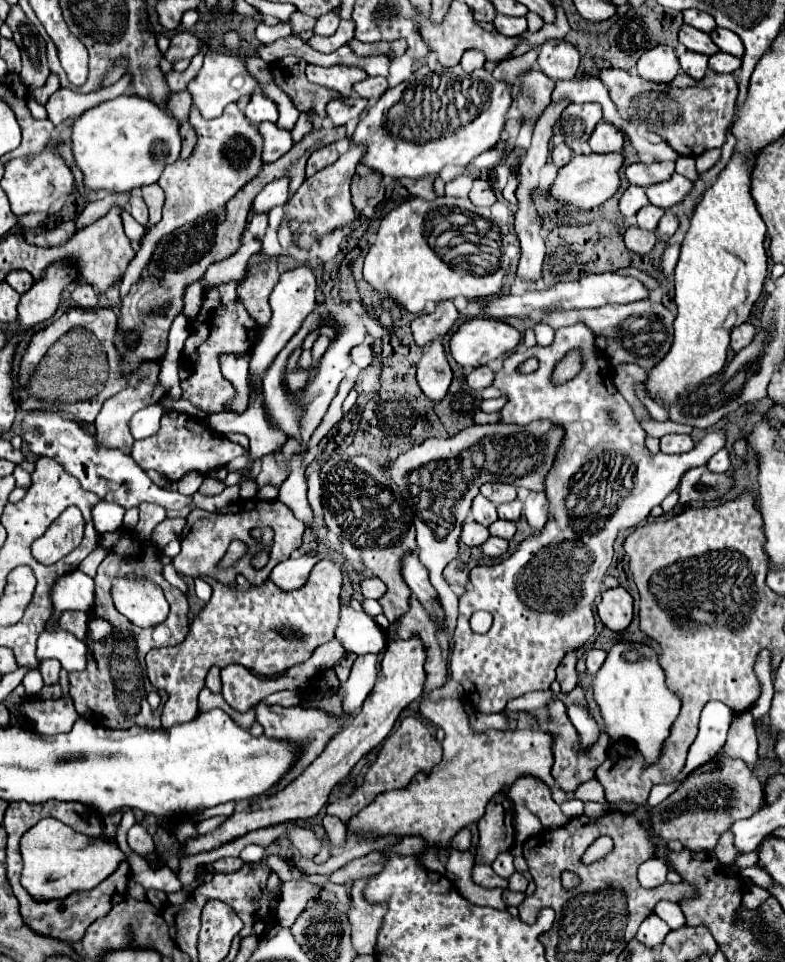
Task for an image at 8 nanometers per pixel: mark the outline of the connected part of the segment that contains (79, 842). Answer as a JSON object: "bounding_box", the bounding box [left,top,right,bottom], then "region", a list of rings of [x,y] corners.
{"bounding_box":[21,813,125,899],"region":[[[111,813],[105,817],[105,837],[93,839],[85,837],[71,827],[63,825],[57,819],[41,819],[21,837],[21,855],[23,855],[23,873],[21,885],[35,899],[63,899],[73,891],[93,889],[105,877],[109,877],[117,865],[125,859],[115,843],[115,827],[121,821],[121,813]]]}

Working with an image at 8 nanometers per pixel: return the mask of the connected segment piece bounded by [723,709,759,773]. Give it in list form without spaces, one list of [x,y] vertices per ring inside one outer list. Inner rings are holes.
[[[749,709],[733,717],[729,735],[727,735],[727,743],[723,747],[725,747],[725,755],[729,753],[731,757],[745,759],[747,765],[753,769],[753,773],[757,773],[757,763],[759,763],[757,735],[753,727],[753,715]]]

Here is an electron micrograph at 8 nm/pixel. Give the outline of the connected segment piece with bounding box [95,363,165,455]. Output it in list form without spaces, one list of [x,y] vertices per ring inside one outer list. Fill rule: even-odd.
[[[147,363],[147,365],[143,365],[143,367],[141,367],[141,373],[145,373],[145,379],[143,379],[143,381],[137,379],[139,375],[133,375],[131,381],[129,381],[129,387],[123,389],[121,393],[117,393],[117,397],[111,397],[109,401],[105,401],[103,409],[99,411],[99,415],[97,415],[97,419],[95,419],[95,441],[97,441],[101,447],[105,445],[105,449],[119,449],[119,451],[123,451],[125,455],[131,455],[131,447],[133,447],[133,435],[131,435],[131,431],[129,431],[129,421],[131,421],[131,417],[133,417],[139,409],[143,409],[143,407],[155,403],[155,391],[157,391],[157,401],[165,395],[165,391],[157,385],[159,363]]]

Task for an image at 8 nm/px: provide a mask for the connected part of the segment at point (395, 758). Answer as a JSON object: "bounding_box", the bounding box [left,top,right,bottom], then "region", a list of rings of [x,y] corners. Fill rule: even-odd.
{"bounding_box":[327,717,443,821],"region":[[[407,717],[401,721],[401,725],[397,727],[397,731],[393,735],[389,735],[377,755],[377,759],[369,765],[363,783],[355,789],[355,793],[351,797],[345,797],[341,801],[329,803],[327,805],[327,813],[339,817],[341,821],[349,821],[349,817],[357,815],[363,807],[367,807],[379,793],[385,793],[389,789],[399,789],[401,785],[407,785],[411,775],[419,773],[419,771],[431,771],[435,765],[439,765],[443,759],[443,751],[441,751],[441,743],[429,733],[429,729],[417,719],[417,717]]]}

